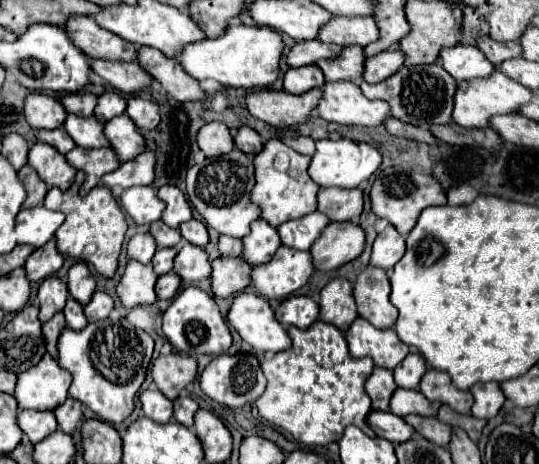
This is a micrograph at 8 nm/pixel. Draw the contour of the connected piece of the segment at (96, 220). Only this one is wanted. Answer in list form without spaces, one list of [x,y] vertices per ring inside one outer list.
[[[78,171],[74,183],[66,191],[53,187],[45,197],[45,207],[51,211],[60,211],[65,215],[63,225],[57,229],[57,249],[63,255],[71,255],[79,261],[87,261],[103,277],[113,277],[117,269],[117,259],[127,231],[125,213],[121,211],[117,199],[111,195],[111,189],[105,185],[93,187],[85,197],[80,197],[79,189],[85,179],[83,171]]]

